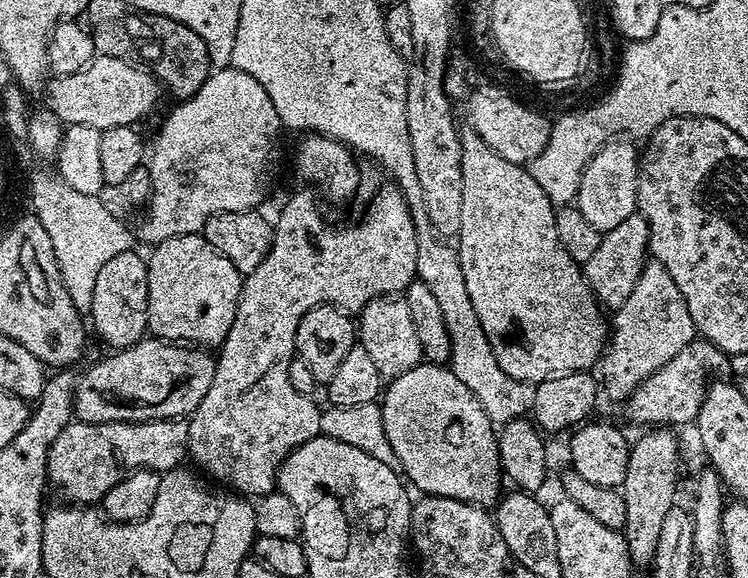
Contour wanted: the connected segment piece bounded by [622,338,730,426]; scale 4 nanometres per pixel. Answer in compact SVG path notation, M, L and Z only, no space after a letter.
M694 338L685 348L679 348L650 378L639 384L631 396L623 401L624 416L644 426L691 425L704 401L704 394L710 381L730 363L729 357L718 346L703 338Z

